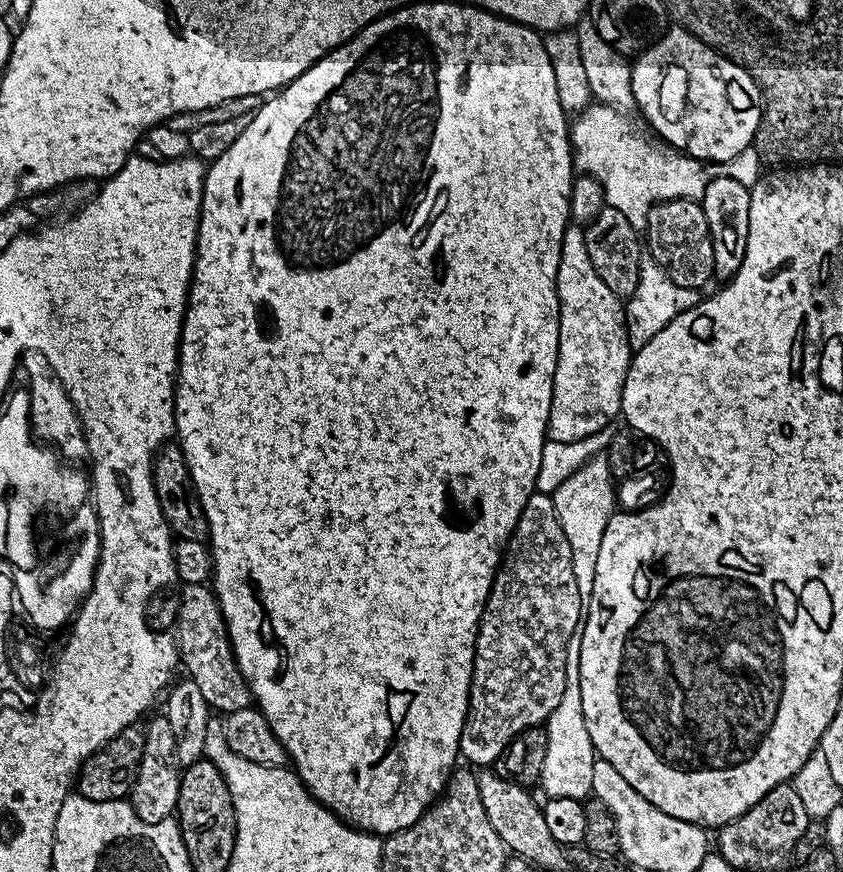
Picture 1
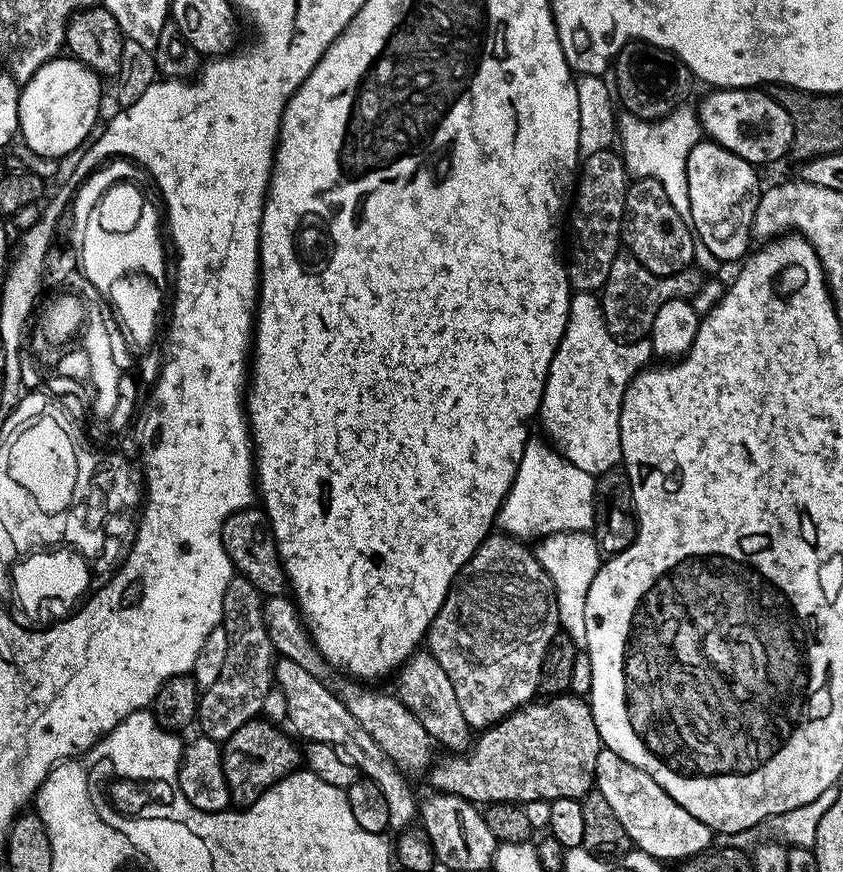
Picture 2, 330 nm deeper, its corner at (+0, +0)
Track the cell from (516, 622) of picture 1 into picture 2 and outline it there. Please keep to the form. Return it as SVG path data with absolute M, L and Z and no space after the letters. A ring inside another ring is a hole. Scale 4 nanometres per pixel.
M490 534L478 550L474 550L452 583L426 637L427 651L438 658L438 666L446 670L458 697L458 706L462 706L462 714L466 714L466 722L473 730L489 728L537 695L542 662L553 638L558 635L561 615L554 582L550 574L542 570L535 551L525 541L515 536Z

